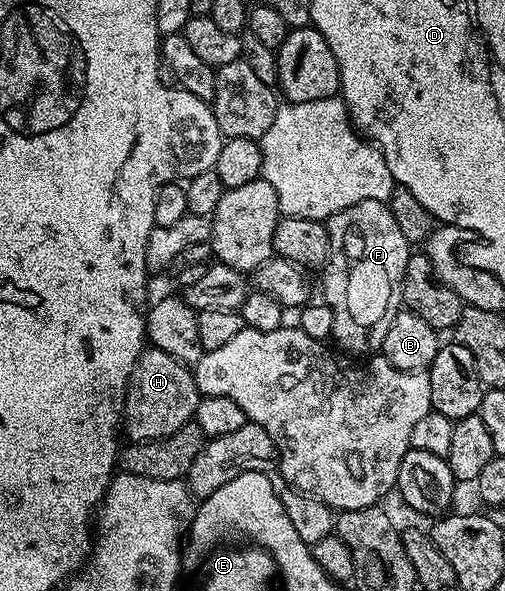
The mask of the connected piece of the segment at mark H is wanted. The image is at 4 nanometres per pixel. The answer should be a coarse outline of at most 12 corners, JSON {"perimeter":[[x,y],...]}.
{"perimeter":[[145,348],[124,394],[127,441],[193,421],[195,373]]}

